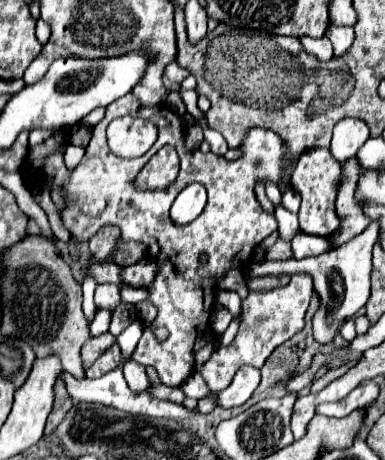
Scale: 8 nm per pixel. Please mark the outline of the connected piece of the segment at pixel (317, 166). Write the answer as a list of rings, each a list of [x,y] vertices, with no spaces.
[[[310,150],[310,152],[304,152],[304,156],[300,156],[298,160],[298,166],[292,174],[292,188],[300,194],[302,198],[302,206],[300,206],[300,230],[304,234],[310,234],[310,236],[332,236],[338,226],[340,226],[340,220],[336,216],[336,208],[334,208],[334,202],[336,202],[336,194],[338,194],[338,188],[336,188],[341,178],[341,166],[340,162],[335,160],[328,150]]]

